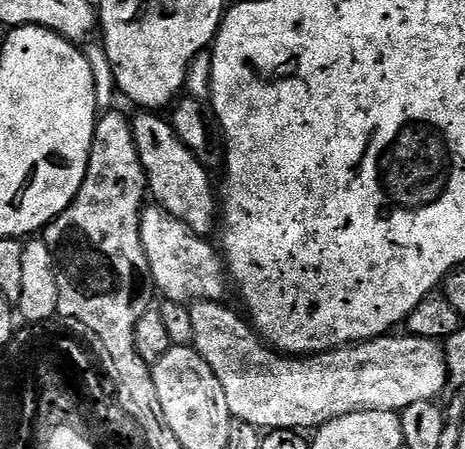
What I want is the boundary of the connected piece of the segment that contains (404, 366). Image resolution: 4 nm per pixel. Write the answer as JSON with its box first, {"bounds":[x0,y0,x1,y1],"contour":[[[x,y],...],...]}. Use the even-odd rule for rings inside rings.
{"bounds":[190,300,448,430],"contour":[[[202,300],[191,305],[190,311],[192,321],[194,322],[194,338],[192,344],[196,349],[196,353],[202,357],[210,366],[210,370],[214,370],[214,374],[218,374],[218,382],[222,382],[222,390],[226,393],[226,403],[230,405],[230,414],[233,420],[241,420],[242,422],[250,422],[250,426],[261,430],[315,430],[320,428],[326,422],[330,422],[334,418],[342,418],[342,414],[354,414],[362,410],[382,410],[383,412],[395,412],[399,414],[406,406],[411,406],[413,402],[426,402],[427,400],[436,400],[439,395],[448,388],[448,367],[446,366],[446,358],[444,357],[444,349],[441,341],[427,340],[426,338],[418,338],[417,336],[409,336],[407,334],[385,334],[375,336],[372,340],[361,340],[358,344],[348,344],[344,348],[332,348],[328,352],[318,352],[315,354],[305,355],[303,358],[297,358],[292,354],[281,354],[275,348],[269,346],[262,339],[259,332],[243,315],[239,316],[232,308],[227,308],[227,303],[217,302],[215,300]]]}

